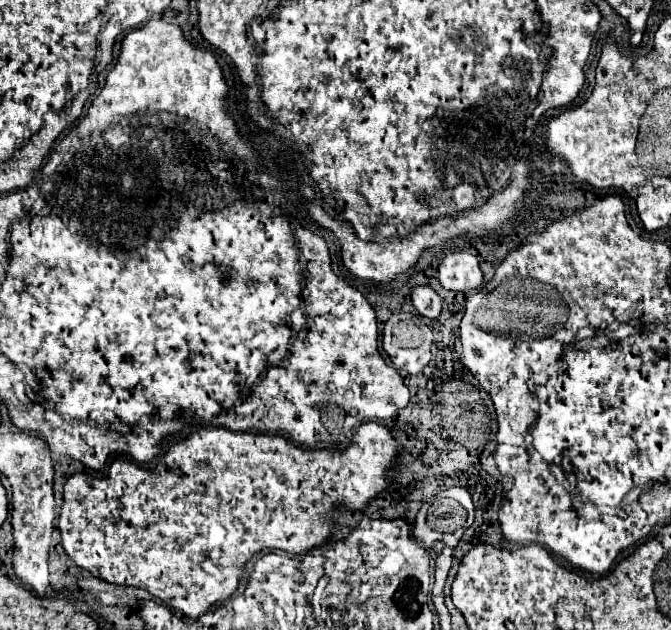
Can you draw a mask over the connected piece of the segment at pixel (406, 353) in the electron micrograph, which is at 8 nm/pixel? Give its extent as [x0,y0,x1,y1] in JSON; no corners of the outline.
[382,313,432,373]

